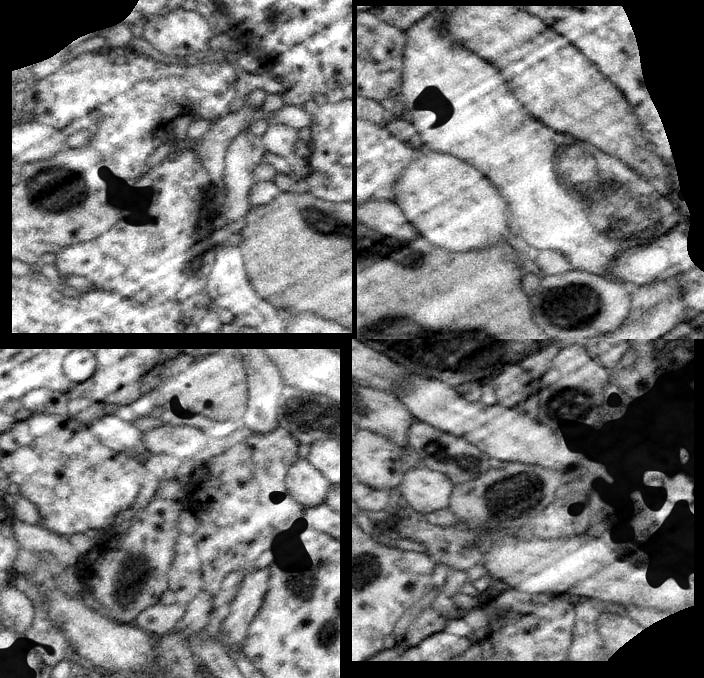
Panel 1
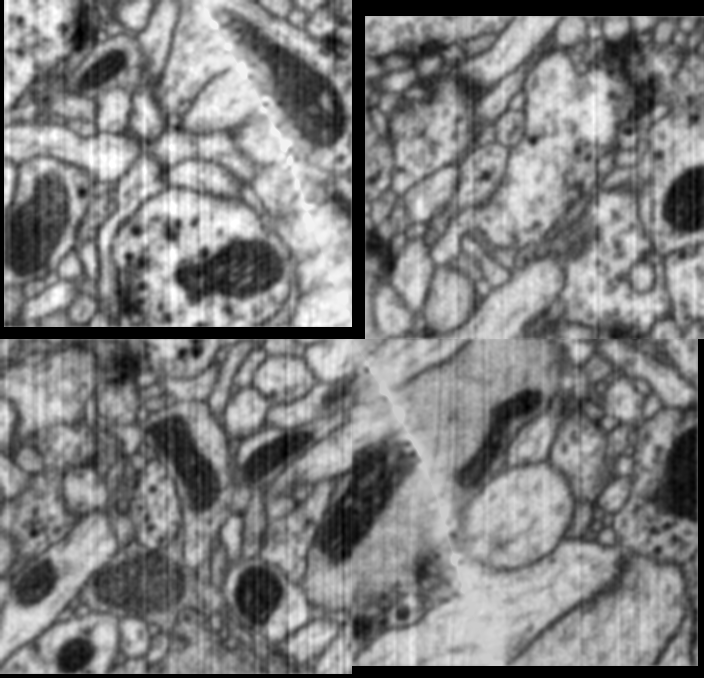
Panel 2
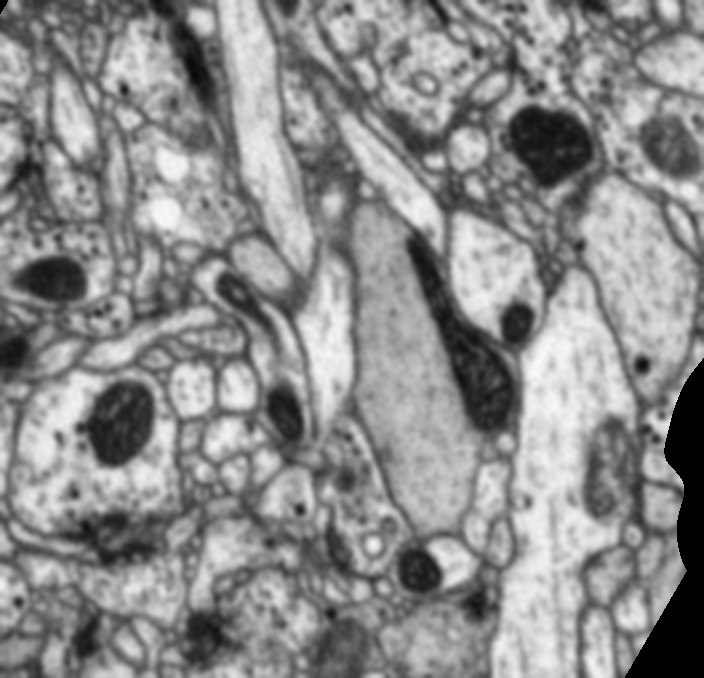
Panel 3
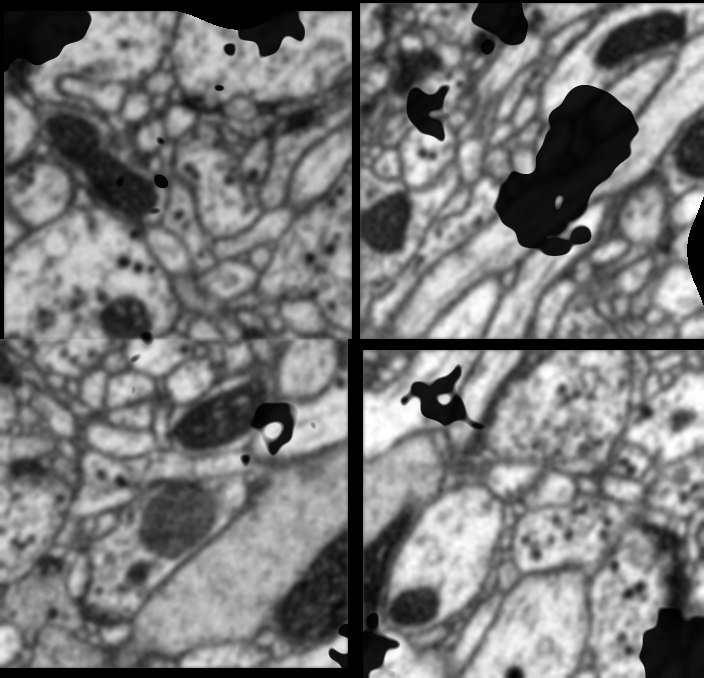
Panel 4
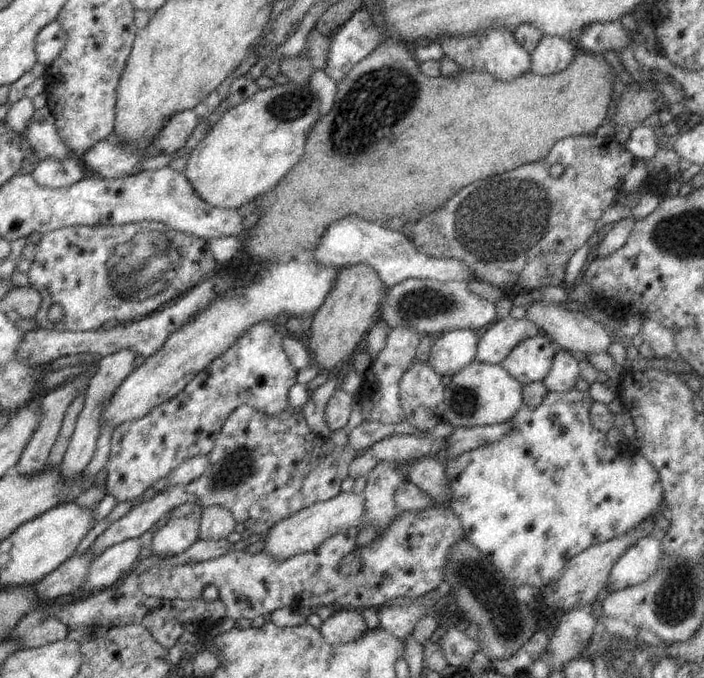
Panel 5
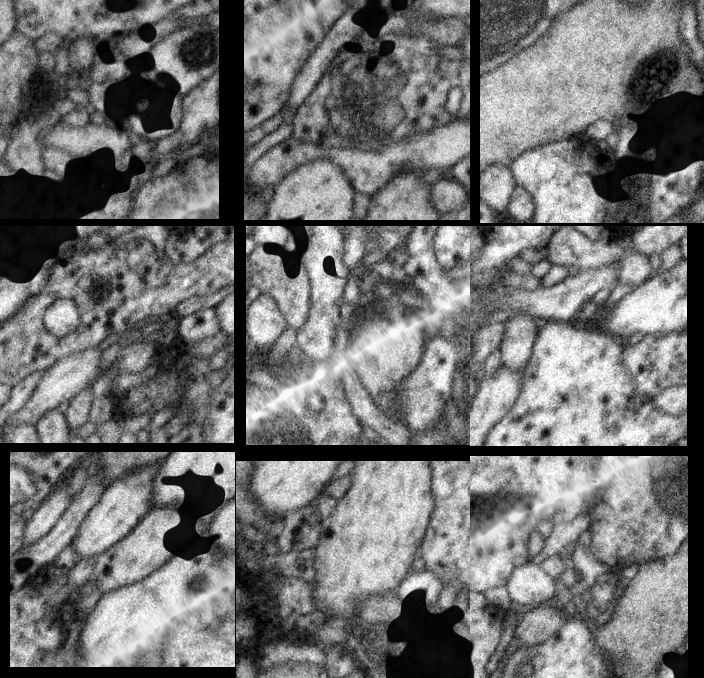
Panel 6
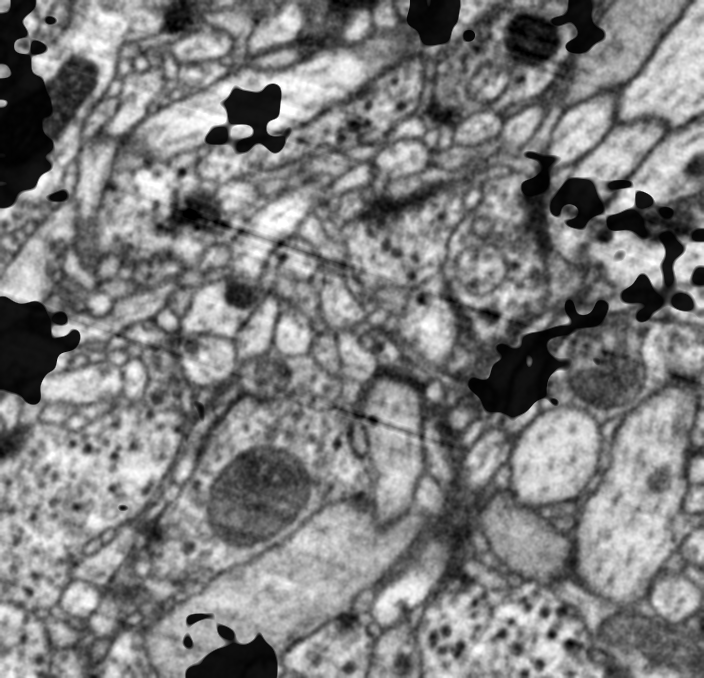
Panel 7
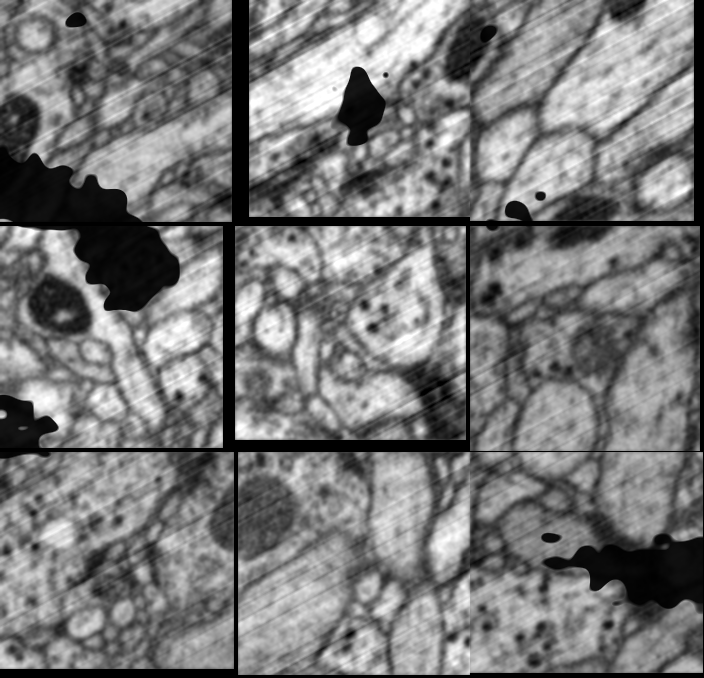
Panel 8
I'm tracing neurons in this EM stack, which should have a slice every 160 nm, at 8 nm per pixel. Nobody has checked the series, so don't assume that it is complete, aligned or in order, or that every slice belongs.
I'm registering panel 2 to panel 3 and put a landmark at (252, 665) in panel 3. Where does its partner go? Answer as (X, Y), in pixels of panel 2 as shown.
(96, 510)

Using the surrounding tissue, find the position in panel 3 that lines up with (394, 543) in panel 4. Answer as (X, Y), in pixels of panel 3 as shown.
(451, 294)

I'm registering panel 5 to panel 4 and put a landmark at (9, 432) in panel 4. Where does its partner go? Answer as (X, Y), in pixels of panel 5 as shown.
(645, 343)

